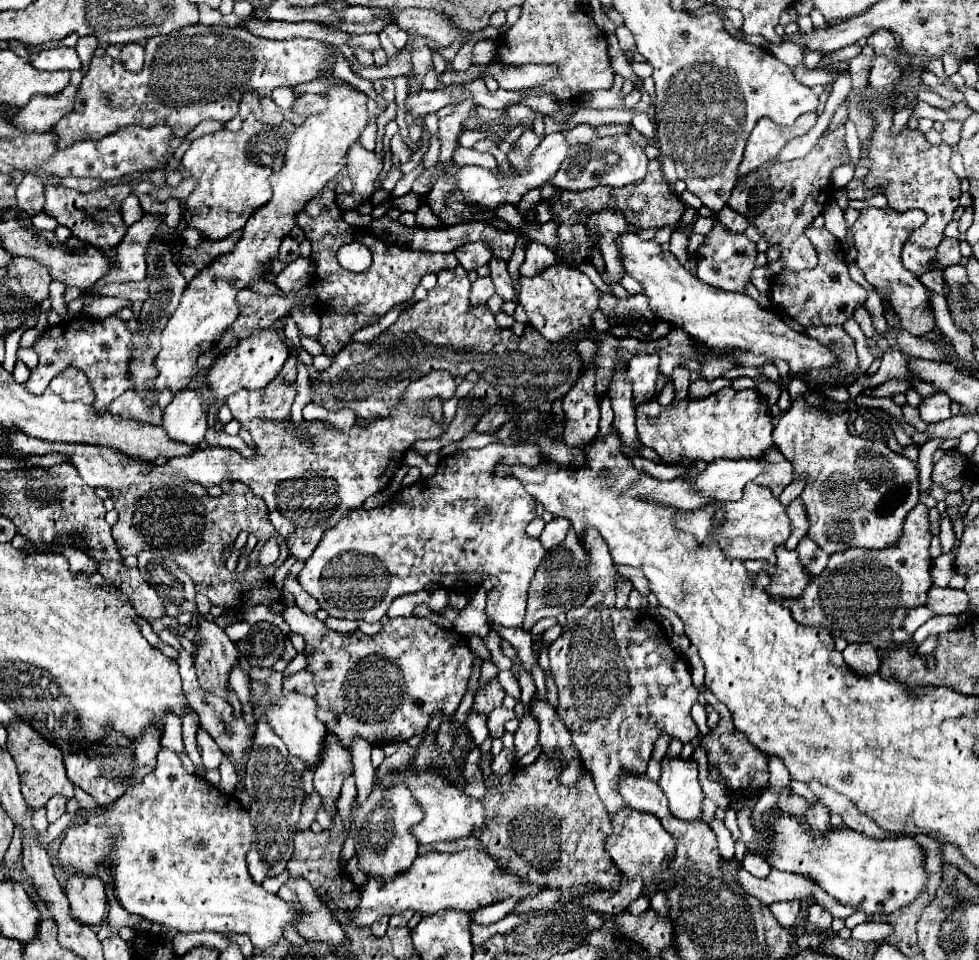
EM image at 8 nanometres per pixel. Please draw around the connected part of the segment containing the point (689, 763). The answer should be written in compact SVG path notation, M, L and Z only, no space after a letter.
M664 757L660 761L660 789L666 793L674 817L692 821L702 817L704 793L698 783L698 765L692 759Z

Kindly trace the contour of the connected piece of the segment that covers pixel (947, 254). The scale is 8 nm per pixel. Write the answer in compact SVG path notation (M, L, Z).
M944 239L936 249L934 269L946 269L948 265L956 265L958 259L960 259L958 239Z

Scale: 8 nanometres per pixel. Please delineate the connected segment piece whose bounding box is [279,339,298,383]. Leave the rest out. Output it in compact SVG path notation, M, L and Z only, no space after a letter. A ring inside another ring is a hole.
M285 339L285 343L287 345L290 345L292 350L290 351L289 357L284 363L279 376L283 378L285 382L294 383L297 377L296 355L298 354L298 349L292 344L291 340Z

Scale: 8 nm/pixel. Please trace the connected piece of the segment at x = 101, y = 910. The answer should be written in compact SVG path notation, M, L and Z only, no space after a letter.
M70 875L66 883L66 895L70 901L72 915L84 923L96 927L108 909L104 883L98 877L84 877L84 875Z

